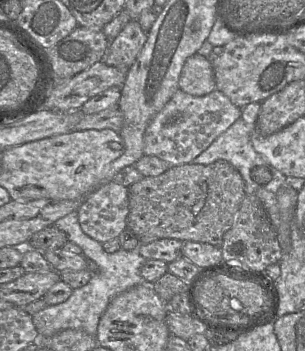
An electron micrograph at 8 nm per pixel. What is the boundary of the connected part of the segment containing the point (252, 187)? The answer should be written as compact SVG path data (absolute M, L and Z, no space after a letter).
M241 117L191 163L208 165L217 160L225 160L239 171L245 181L246 194L255 194L261 187L251 177L252 168L254 166L271 166L254 149L247 125Z

